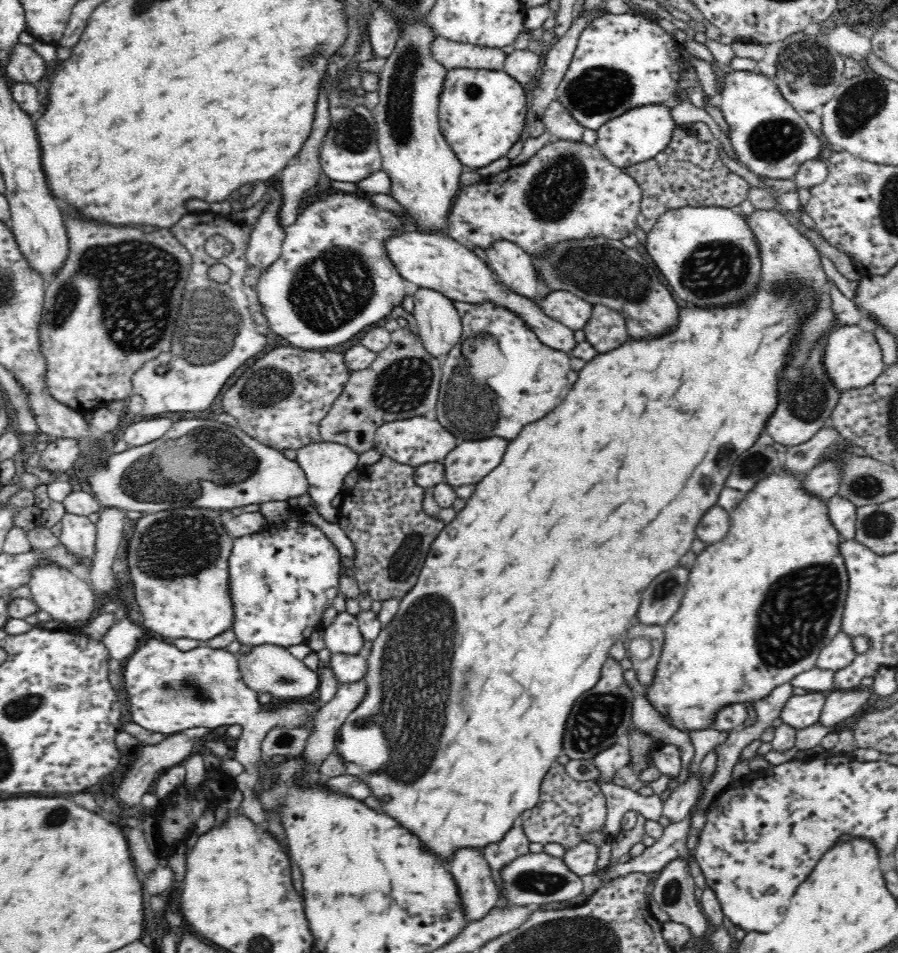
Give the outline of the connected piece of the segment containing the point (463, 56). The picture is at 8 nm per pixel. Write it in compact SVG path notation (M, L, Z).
M438 38L432 48L435 60L448 71L453 69L485 69L503 71L507 55L498 48L476 46Z

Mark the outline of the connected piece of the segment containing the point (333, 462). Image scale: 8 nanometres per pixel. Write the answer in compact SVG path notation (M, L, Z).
M326 441L304 446L297 451L299 465L308 479L308 492L311 500L316 502L315 508L326 521L336 523L337 519L340 518L340 513L338 508L332 507L331 502L338 494L343 494L341 490L343 480L352 470L357 468L361 454L346 444Z

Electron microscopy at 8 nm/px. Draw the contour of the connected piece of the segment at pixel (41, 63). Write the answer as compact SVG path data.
M19 43L4 74L15 83L38 86L48 76L48 72L50 68L44 58L31 46Z

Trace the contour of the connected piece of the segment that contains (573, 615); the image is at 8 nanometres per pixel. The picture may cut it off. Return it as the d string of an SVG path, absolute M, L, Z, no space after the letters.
M758 282L756 290L744 298L744 302L736 302L732 306L706 306L706 308L680 308L678 312L678 322L676 326L672 326L668 330L668 334L662 334L662 336L652 336L652 338L630 338L628 336L628 342L624 341L619 347L613 348L611 351L605 353L598 353L592 360L586 362L586 364L579 370L578 382L572 386L568 398L562 402L562 406L558 406L554 412L550 412L546 418L540 418L532 424L528 424L518 438L512 440L512 444L508 446L508 454L504 456L502 464L492 472L488 474L478 486L476 486L476 492L468 498L466 506L462 508L462 512L458 512L458 516L454 518L453 522L448 523L442 530L442 533L433 542L430 555L428 556L427 562L424 562L424 568L420 572L419 580L413 590L400 602L400 608L394 617L394 620L388 624L385 628L381 628L378 638L374 640L370 657L368 658L369 666L368 672L366 672L366 679L368 679L368 694L364 698L364 702L348 716L346 722L342 724L340 730L336 733L335 750L336 754L341 754L344 757L344 765L348 766L348 774L356 775L356 777L368 782L371 792L384 800L384 810L394 816L398 822L402 822L406 828L410 828L412 832L416 832L424 844L428 848L432 848L434 853L438 853L444 860L449 860L452 851L459 849L461 846L476 847L482 849L484 845L491 842L499 841L514 825L514 820L521 815L527 808L536 806L539 801L540 794L540 783L543 781L544 775L548 772L552 765L556 764L555 760L561 752L563 734L565 729L566 721L570 710L574 706L576 699L582 694L586 693L591 688L596 686L596 683L600 680L602 666L607 662L611 648L616 642L622 641L628 634L628 626L630 622L634 620L634 616L637 616L637 610L640 606L640 598L642 598L642 592L644 592L644 586L650 584L650 580L654 580L656 576L660 576L660 572L666 572L666 570L672 570L678 566L680 558L688 554L688 550L692 548L692 542L696 540L694 536L694 530L700 522L700 518L712 508L712 506L718 505L720 492L726 487L726 480L732 474L732 466L734 466L734 456L738 458L740 452L746 452L750 450L756 440L760 438L760 434L764 432L766 424L768 424L768 418L772 418L772 414L776 412L776 406L780 402L780 372L786 370L788 362L790 362L790 354L792 354L792 346L798 338L798 334L802 332L804 327L811 318L812 314L818 310L818 295L816 291L806 285L806 283L798 283L797 285L776 285L770 287L768 290L763 288Z

